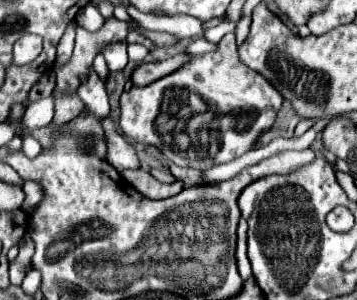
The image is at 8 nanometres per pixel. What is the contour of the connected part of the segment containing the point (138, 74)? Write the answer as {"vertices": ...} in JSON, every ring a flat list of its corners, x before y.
{"vertices":[[181,53,175,57,169,57,165,61,155,61,155,63,141,63,133,73,131,73,131,83,141,87,141,85,149,85,173,71,177,71,179,67,183,67,185,63,191,61,191,55]]}

